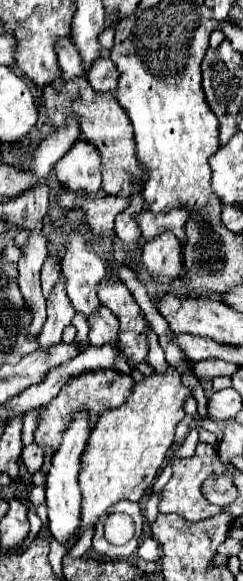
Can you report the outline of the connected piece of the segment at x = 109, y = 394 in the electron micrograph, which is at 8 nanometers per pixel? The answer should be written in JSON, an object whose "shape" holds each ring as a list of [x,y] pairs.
{"shape":[[[89,370],[79,376],[69,378],[67,384],[61,388],[61,394],[57,394],[57,398],[53,398],[53,402],[49,402],[49,406],[45,406],[45,410],[39,414],[39,426],[35,430],[35,444],[57,452],[61,438],[63,438],[69,422],[73,420],[75,412],[87,412],[91,418],[91,426],[95,428],[99,416],[107,408],[121,406],[125,402],[125,398],[131,394],[131,388],[133,388],[133,378],[121,376],[113,370]]]}

